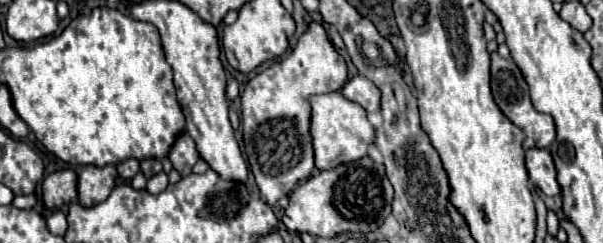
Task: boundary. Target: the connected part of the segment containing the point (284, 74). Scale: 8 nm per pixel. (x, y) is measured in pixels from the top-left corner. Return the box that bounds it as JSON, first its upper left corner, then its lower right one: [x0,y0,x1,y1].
[242,21,346,207]

